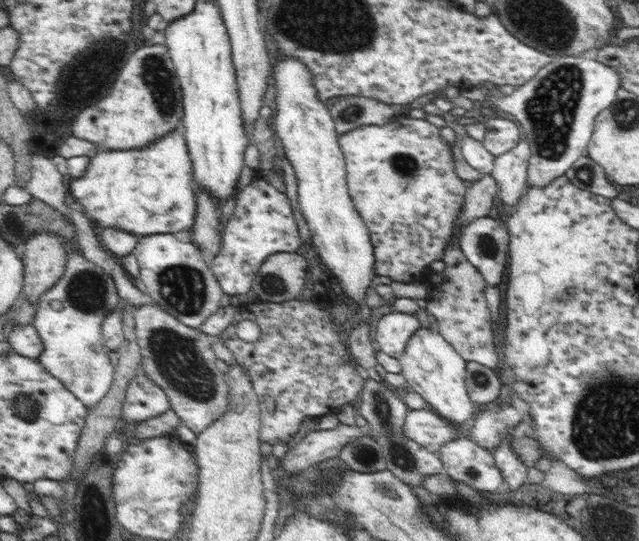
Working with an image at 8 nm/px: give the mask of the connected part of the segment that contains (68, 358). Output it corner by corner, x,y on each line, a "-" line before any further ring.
70,248
64,275
56,281
56,285
43,293
37,303
33,327
38,331
44,349
36,361
42,364
48,374
62,382
87,408
94,407
110,389
116,375
116,368
110,363
108,351
105,348
102,322
108,313
120,309
121,299
114,280
100,266
88,261
76,248

